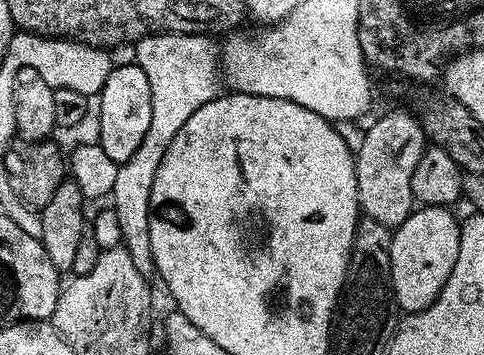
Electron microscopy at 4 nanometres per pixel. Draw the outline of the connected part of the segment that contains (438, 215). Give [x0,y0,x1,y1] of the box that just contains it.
[391,205,461,314]

